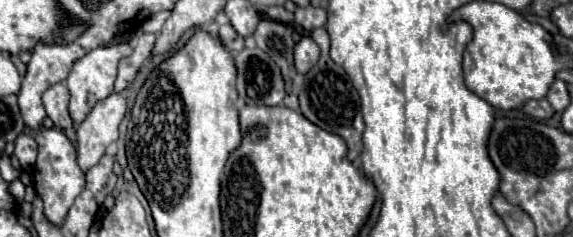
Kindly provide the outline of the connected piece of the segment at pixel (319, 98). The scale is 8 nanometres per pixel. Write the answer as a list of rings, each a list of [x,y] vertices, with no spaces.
[[[316,28],[312,32],[312,40],[316,40],[316,44],[322,50],[320,60],[312,66],[312,70],[304,76],[304,82],[300,86],[298,98],[300,98],[300,110],[302,114],[316,126],[320,126],[322,130],[334,132],[338,136],[342,136],[348,144],[348,160],[354,162],[360,152],[362,152],[362,130],[364,130],[364,120],[362,120],[362,112],[360,112],[360,98],[358,92],[354,90],[348,74],[344,72],[344,68],[340,64],[336,64],[330,56],[328,56],[328,48],[330,48],[330,38],[328,32],[324,28]]]

